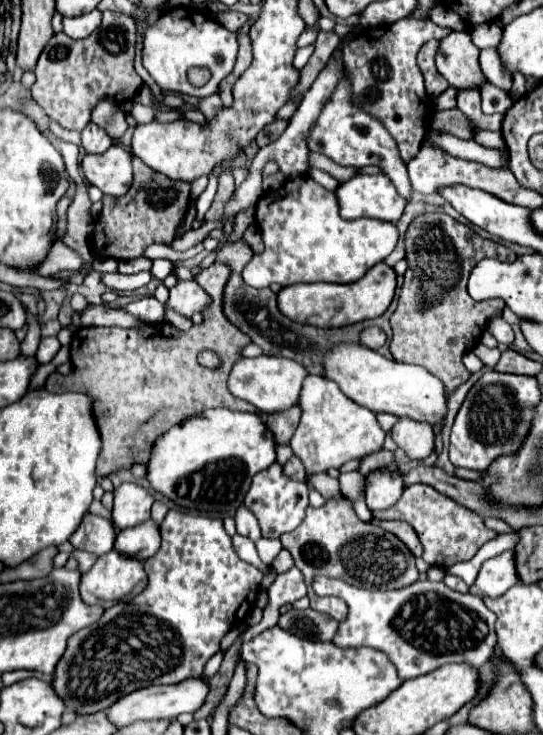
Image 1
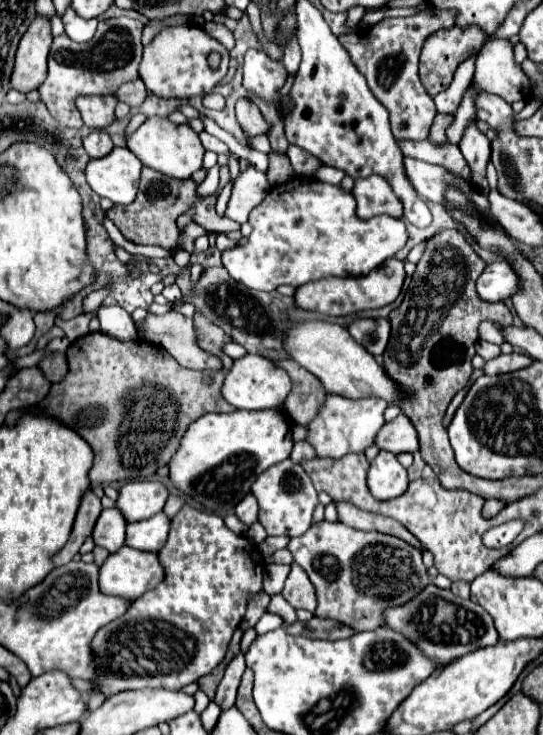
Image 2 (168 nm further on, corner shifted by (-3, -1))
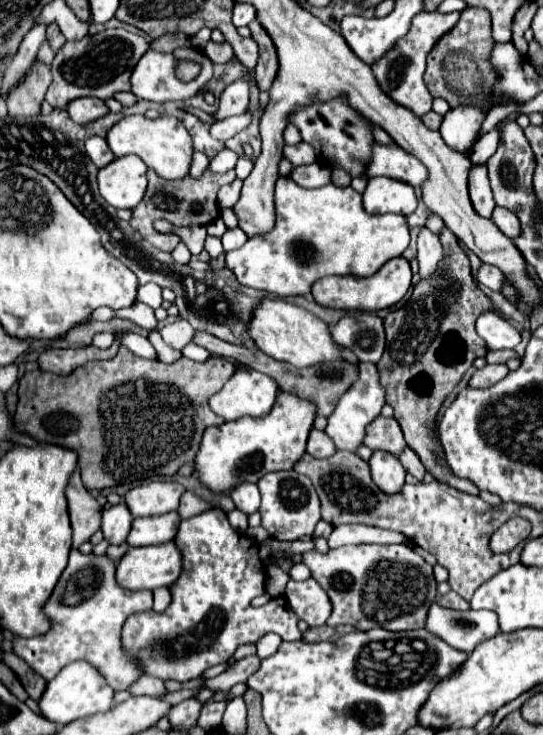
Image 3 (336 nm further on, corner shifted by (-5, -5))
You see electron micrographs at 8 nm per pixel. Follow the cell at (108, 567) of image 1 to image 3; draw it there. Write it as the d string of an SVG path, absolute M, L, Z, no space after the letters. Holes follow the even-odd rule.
M175 539L155 547L129 547L117 563L117 583L131 591L171 587L181 575L181 549Z

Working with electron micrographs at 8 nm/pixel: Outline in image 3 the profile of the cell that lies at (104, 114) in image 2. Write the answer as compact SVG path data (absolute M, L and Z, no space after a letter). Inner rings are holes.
M83 97L83 99L71 101L67 105L67 113L71 115L71 119L75 123L89 123L89 121L95 121L95 119L103 117L105 113L109 113L109 109L101 99Z

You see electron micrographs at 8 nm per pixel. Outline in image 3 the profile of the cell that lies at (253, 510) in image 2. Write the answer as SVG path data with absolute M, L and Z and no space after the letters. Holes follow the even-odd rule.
M241 483L241 485L231 489L231 499L235 501L237 509L251 515L251 513L255 513L259 509L261 495L259 495L259 489L257 489L255 483Z

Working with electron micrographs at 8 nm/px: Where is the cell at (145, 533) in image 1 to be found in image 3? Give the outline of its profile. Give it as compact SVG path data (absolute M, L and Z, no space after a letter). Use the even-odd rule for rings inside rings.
M171 511L167 515L155 515L147 519L135 519L127 543L131 547L147 547L147 545L161 545L171 541L177 535L181 517Z

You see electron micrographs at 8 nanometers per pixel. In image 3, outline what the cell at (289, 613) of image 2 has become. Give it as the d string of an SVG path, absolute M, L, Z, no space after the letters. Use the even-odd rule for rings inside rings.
M211 509L191 519L183 519L175 539L183 551L183 573L177 583L171 585L171 605L163 613L145 611L131 615L123 627L123 647L139 659L145 675L155 675L163 681L175 679L183 683L199 677L205 669L217 663L229 661L239 645L255 645L267 633L277 633L283 641L301 639L301 631L297 629L299 619L291 611L285 597L271 599L263 607L251 605L257 595L265 593L265 569L259 559L259 545L253 539L247 539L247 535L237 533L221 509Z

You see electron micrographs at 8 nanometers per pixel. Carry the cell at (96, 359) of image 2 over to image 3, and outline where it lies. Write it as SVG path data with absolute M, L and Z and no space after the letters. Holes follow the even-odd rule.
M121 347L111 361L85 363L65 377L41 369L25 373L19 381L15 425L41 443L75 451L79 455L81 481L89 491L115 485L143 485L159 477L173 477L181 465L195 459L203 431L223 423L223 419L213 415L207 401L213 393L221 391L233 373L235 363L223 357L211 357L203 363L183 357L173 365L165 365L161 361L137 357L127 347Z

